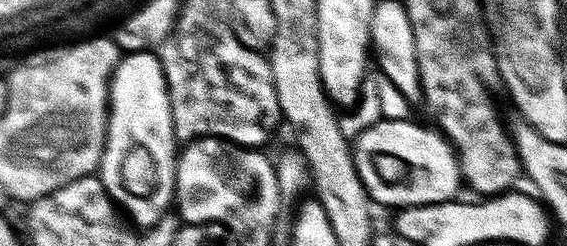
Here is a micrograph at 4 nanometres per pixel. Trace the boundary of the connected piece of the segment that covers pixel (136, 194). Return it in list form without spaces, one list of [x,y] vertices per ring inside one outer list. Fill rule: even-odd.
[[[134,51],[126,56],[123,56],[117,66],[114,68],[111,78],[109,80],[109,115],[107,123],[107,136],[111,139],[118,139],[119,143],[126,145],[131,141],[131,149],[133,153],[128,161],[128,166],[124,165],[120,169],[120,185],[113,191],[112,195],[114,199],[119,203],[119,206],[126,210],[130,211],[129,216],[133,219],[133,222],[137,225],[142,225],[141,227],[149,227],[152,225],[158,224],[158,221],[164,217],[169,212],[169,205],[173,204],[177,185],[175,183],[175,171],[177,169],[177,154],[178,154],[178,142],[174,134],[174,123],[173,115],[171,113],[171,103],[170,103],[170,94],[168,92],[168,85],[166,83],[166,77],[162,71],[162,66],[160,64],[159,58],[152,52],[146,53],[147,51]]]

